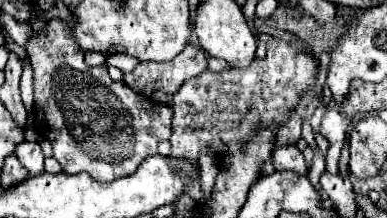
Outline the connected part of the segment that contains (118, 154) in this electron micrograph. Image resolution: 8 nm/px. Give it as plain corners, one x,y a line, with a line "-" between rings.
55,19
55,21
49,21
45,25
45,29
41,33
35,33
29,43
27,43
27,55
31,57
31,65
33,65
33,77
35,77
35,123
37,123
37,129
39,129
39,135
45,137
51,145
53,145
53,157
61,163
61,169
69,175
73,173
89,173
93,179
97,181
113,181
113,179
119,179
119,177
127,177
131,173
137,171
137,167
141,165
143,159
147,159
149,155
155,155
157,153
157,145
159,141
163,139
169,139
171,137
171,107
167,105
161,105
161,103
155,103
151,99
147,99
145,95
139,95
135,91
131,91
125,83
119,83
119,81
113,81
107,73
107,67
105,65
97,65
97,67
89,67
85,63
85,51
81,47
75,47
75,41
71,39
71,31
67,31
67,23
61,21
61,19

